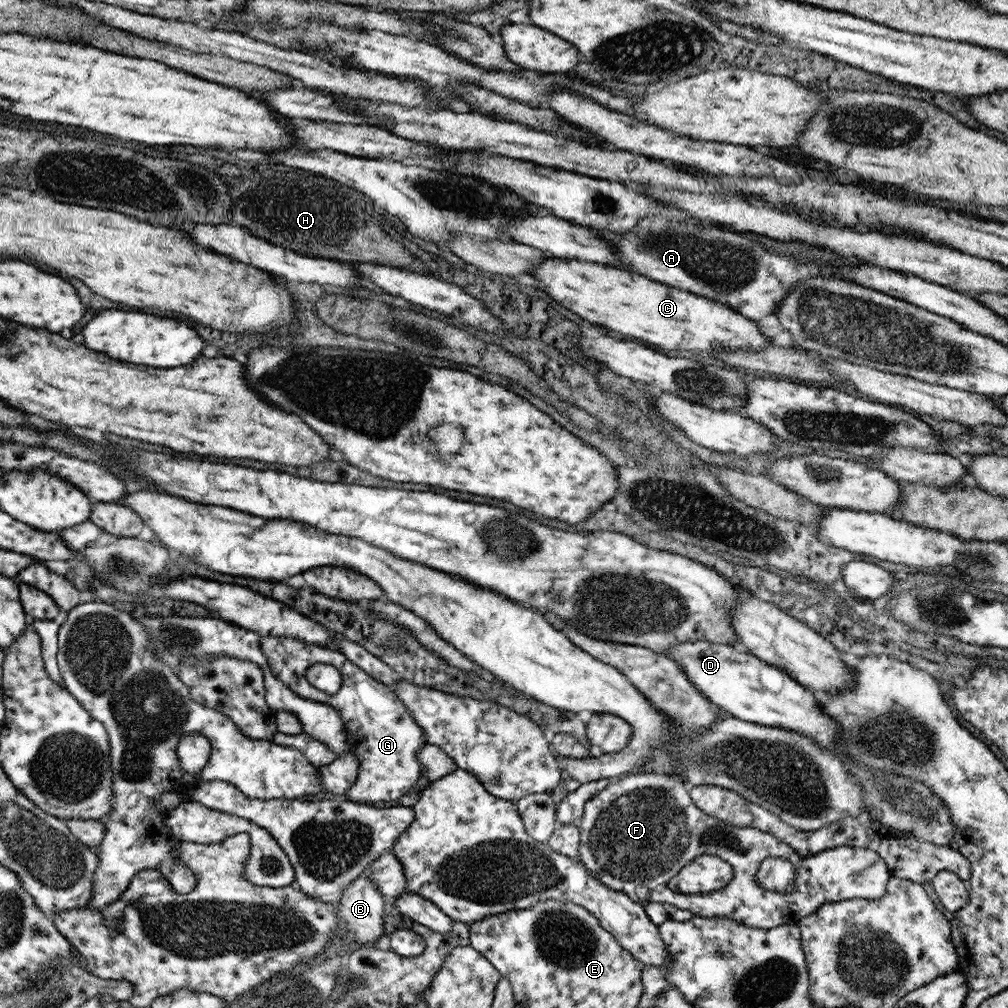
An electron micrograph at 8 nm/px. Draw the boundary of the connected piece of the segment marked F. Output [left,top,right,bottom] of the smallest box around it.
[576,772,891,929]

